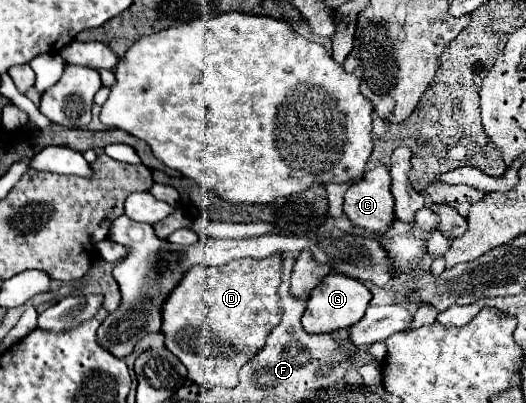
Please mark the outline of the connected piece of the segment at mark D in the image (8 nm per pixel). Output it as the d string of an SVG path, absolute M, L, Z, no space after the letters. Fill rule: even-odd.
M270 255L260 261L236 259L217 267L196 265L182 275L180 283L162 305L160 331L164 333L166 349L186 365L192 381L202 387L238 385L240 367L264 347L268 333L280 323L280 275L280 255ZM186 331L188 335L190 331L206 331L210 343L204 343L204 339L190 339Z

